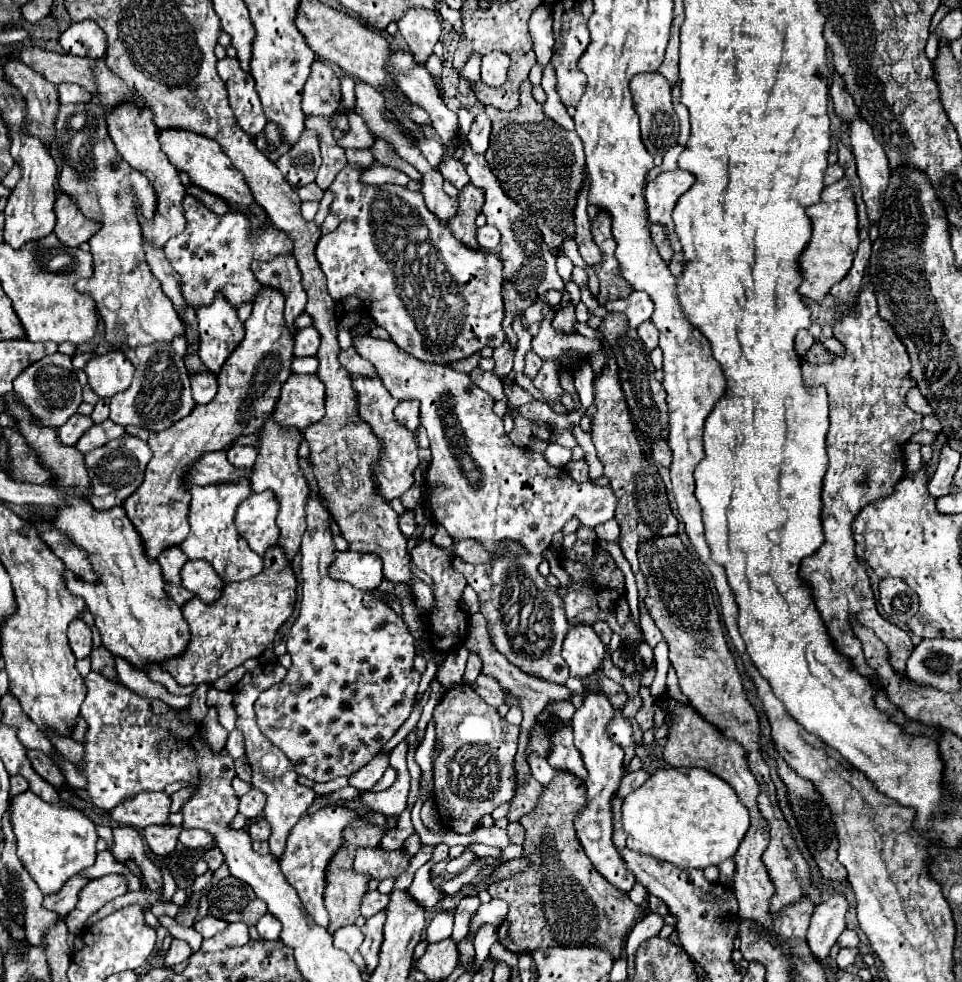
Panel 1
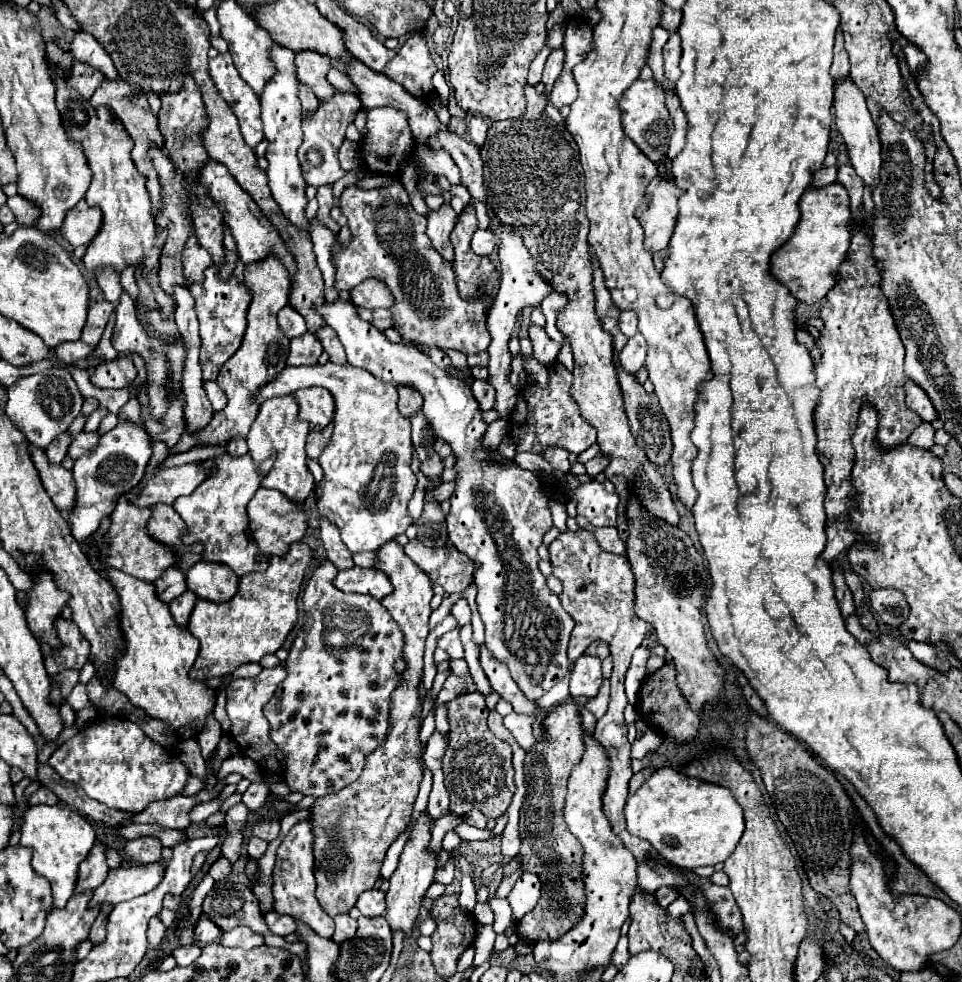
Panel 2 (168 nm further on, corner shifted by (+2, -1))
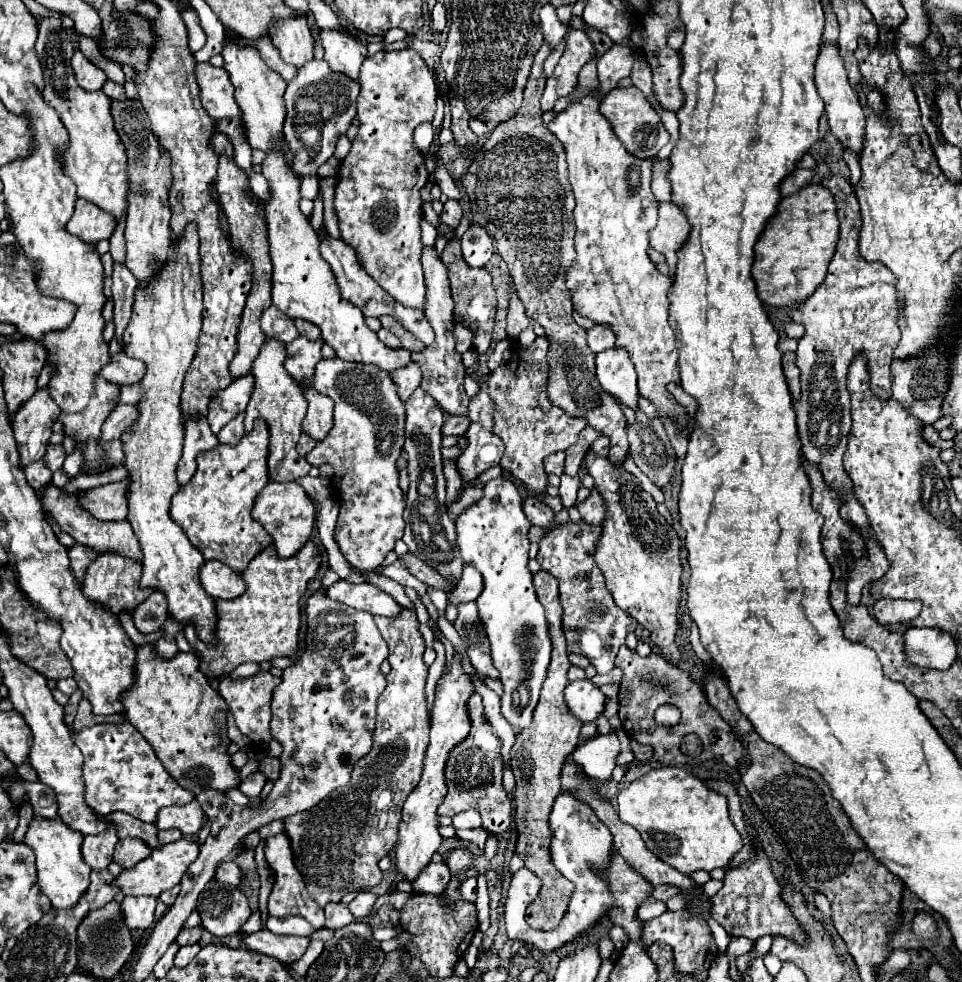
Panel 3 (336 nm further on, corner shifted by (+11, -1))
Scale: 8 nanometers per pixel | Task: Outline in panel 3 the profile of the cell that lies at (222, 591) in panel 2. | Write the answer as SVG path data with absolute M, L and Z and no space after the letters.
M208 560L202 566L200 582L212 598L220 598L220 600L232 600L232 598L244 594L244 590L246 590L242 576L238 572L230 570L220 560Z

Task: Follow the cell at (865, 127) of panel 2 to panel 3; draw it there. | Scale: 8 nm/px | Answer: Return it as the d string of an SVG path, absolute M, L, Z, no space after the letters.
M824 40L820 42L820 52L818 52L818 60L816 60L814 82L816 82L820 98L824 100L826 118L828 118L832 134L840 140L840 144L844 144L846 148L850 148L852 152L858 154L858 150L862 150L862 144L864 144L866 116L862 112L862 106L858 102L858 96L856 96L854 88L848 82L848 74L846 74L842 58L838 54L838 44L836 42L824 42Z

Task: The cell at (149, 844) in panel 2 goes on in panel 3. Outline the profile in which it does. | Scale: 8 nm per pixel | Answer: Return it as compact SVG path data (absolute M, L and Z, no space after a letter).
M124 838L116 844L116 850L114 850L114 862L124 866L124 868L132 868L136 866L136 862L148 858L152 850L148 850L148 846L136 838Z

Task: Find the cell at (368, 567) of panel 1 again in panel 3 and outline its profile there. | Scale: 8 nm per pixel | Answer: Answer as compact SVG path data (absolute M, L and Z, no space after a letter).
M338 580L326 590L326 594L336 602L342 602L356 610L370 612L374 616L396 618L402 612L402 606L392 596L388 596L372 584L348 584L346 580Z

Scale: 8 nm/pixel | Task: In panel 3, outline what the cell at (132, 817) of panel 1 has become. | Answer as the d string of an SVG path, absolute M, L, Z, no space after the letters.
M192 800L190 804L186 806L168 806L168 808L162 808L158 812L158 822L156 826L160 830L166 830L166 828L178 828L182 830L184 834L198 834L200 828L204 826L204 810L200 804L196 804L196 800Z

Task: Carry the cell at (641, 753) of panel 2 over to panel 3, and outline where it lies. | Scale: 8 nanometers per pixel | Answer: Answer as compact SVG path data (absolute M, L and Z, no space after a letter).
M615 715L609 719L609 723L611 723L612 734L608 734L606 738L596 736L572 752L576 762L580 762L580 766L584 766L584 772L590 778L598 778L602 782L608 782L612 778L612 770L616 766L614 760L620 750L616 730L622 725L621 721Z

